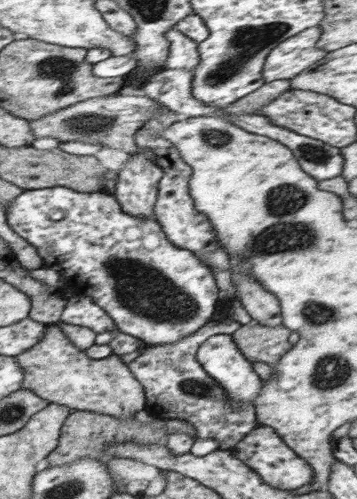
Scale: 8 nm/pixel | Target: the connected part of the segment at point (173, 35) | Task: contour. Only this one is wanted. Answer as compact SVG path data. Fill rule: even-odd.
M175 27L166 32L166 39L170 41L166 68L180 68L194 73L196 64L200 64L200 55L197 51L197 43L186 35L180 33Z

